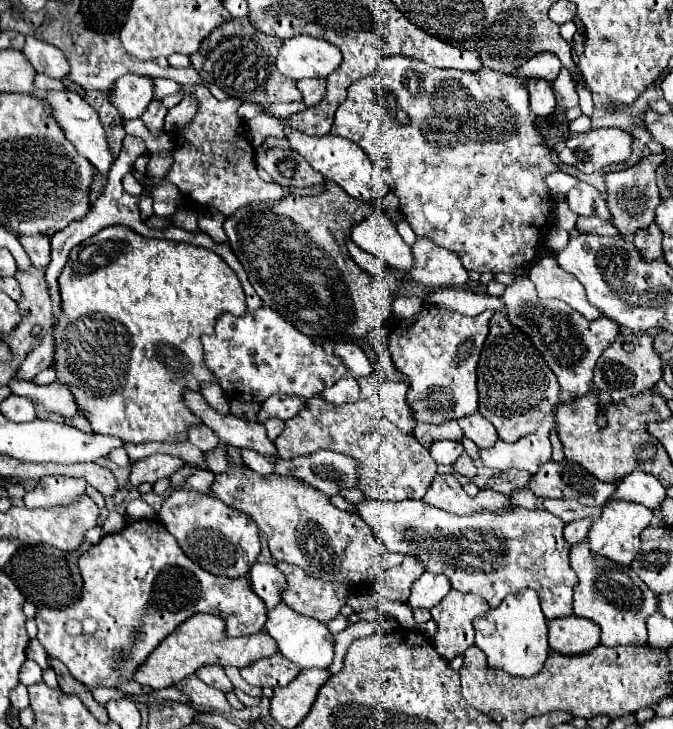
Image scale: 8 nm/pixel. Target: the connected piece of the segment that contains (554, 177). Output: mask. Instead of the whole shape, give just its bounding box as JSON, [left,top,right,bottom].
[546,171,578,201]

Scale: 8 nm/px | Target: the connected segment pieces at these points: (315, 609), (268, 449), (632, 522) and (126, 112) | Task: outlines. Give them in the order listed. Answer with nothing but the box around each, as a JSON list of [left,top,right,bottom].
[[278,563,354,623],[184,393,278,459],[588,501,652,565],[110,75,154,121]]

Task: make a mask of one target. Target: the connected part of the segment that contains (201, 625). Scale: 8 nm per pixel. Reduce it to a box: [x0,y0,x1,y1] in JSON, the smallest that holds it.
[134,613,278,689]

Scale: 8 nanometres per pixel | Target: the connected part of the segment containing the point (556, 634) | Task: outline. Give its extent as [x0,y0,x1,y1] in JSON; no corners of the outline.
[548,617,600,655]

